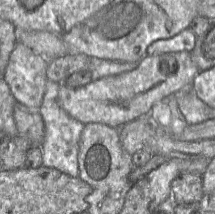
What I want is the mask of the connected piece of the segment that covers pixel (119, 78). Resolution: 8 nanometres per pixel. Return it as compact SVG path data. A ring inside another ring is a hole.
M188 51L146 55L135 69L128 72L102 77L76 89L61 83L58 102L69 116L84 125L102 123L120 128L130 121L147 117L152 106L166 96L191 89L192 81L199 72Z

